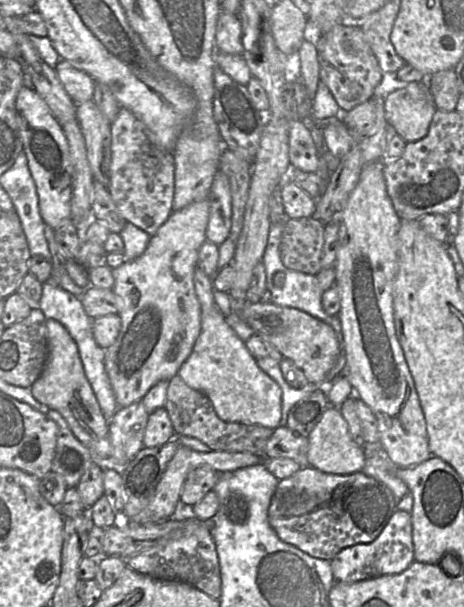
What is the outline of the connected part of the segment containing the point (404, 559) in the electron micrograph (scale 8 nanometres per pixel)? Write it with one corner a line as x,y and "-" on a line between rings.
396,510
373,542
347,547
341,550
330,562
335,581
341,583
354,583
403,572
414,562
411,514

